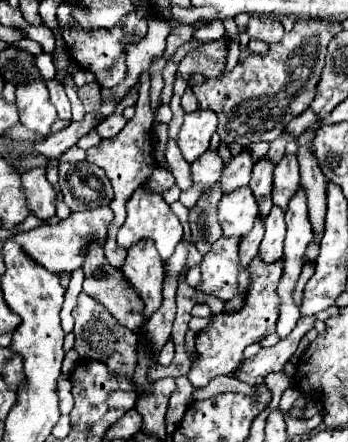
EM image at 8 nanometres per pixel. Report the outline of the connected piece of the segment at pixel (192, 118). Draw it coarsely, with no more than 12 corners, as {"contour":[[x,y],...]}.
{"contour":[[211,110],[185,114],[177,146],[187,164],[209,148],[217,130]]}

